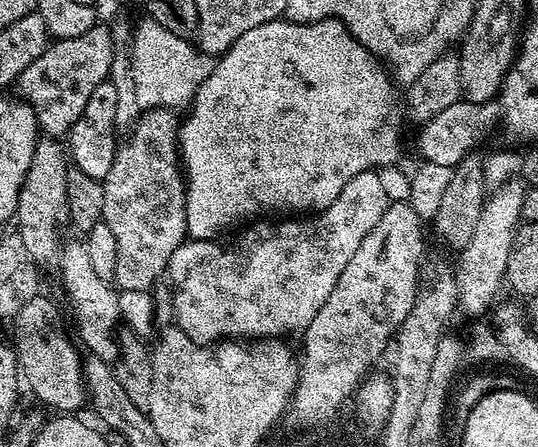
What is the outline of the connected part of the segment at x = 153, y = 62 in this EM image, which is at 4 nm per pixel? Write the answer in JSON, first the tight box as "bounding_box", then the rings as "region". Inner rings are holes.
{"bounding_box":[130,17,214,108],"region":[[[147,17],[141,20],[131,32],[130,46],[135,92],[140,108],[147,108],[155,95],[165,95],[168,99],[176,99],[179,95],[195,95],[206,77],[210,77],[214,66],[213,56],[201,53],[185,36],[170,33],[170,29],[162,29],[158,21]]]}

